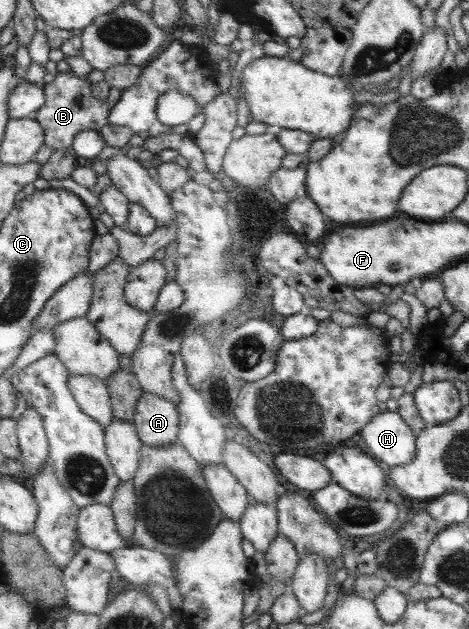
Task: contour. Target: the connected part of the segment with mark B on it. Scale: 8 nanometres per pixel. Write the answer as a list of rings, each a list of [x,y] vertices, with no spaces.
[[[58,73],[54,81],[44,86],[46,103],[39,109],[35,120],[43,125],[46,132],[46,146],[51,147],[53,152],[73,146],[75,137],[82,130],[100,131],[103,126],[110,123],[109,115],[112,109],[106,99],[99,100],[93,96],[91,82],[81,80],[75,73]]]

